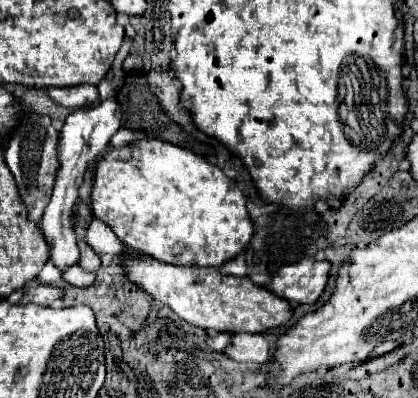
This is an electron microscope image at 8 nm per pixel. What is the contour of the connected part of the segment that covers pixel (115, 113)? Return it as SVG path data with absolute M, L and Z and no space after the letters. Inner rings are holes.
M107 98L99 102L95 108L71 112L65 120L65 126L61 128L63 136L59 138L59 158L61 158L59 176L55 180L51 202L45 208L45 214L41 220L41 230L51 248L51 260L59 270L73 266L79 260L79 248L75 238L75 214L73 214L73 208L79 200L77 188L83 182L89 164L105 150L105 146L109 144L109 138L121 128L121 118L123 118L121 104L115 98Z

